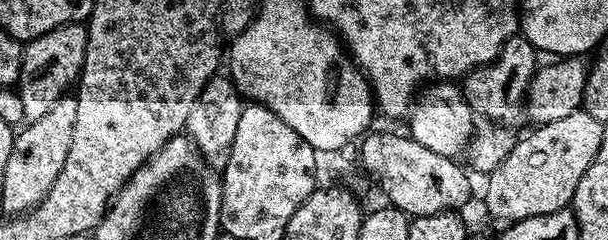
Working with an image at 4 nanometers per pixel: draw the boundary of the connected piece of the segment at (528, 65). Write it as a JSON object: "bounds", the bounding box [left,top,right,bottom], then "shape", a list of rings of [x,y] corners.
{"bounds":[460,35,540,127],"shape":[[[524,35],[509,37],[502,44],[502,50],[498,52],[495,61],[489,61],[479,69],[474,69],[471,73],[461,78],[460,88],[464,99],[470,105],[470,110],[474,112],[475,118],[487,117],[487,122],[498,127],[515,127],[524,121],[524,102],[526,93],[530,90],[530,81],[534,78],[535,69],[540,65],[539,50],[534,48]]]}

